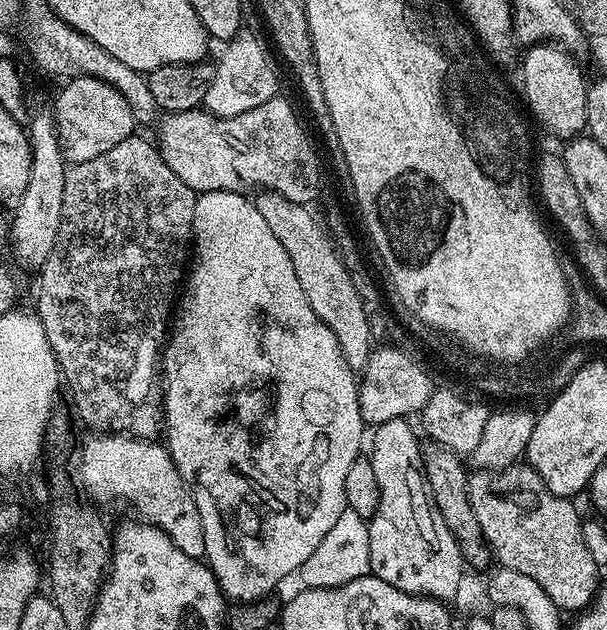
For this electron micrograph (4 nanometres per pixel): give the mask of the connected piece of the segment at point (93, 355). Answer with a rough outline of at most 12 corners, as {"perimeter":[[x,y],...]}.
{"perimeter":[[141,134],[64,178],[36,315],[98,434],[163,431],[198,196]]}

